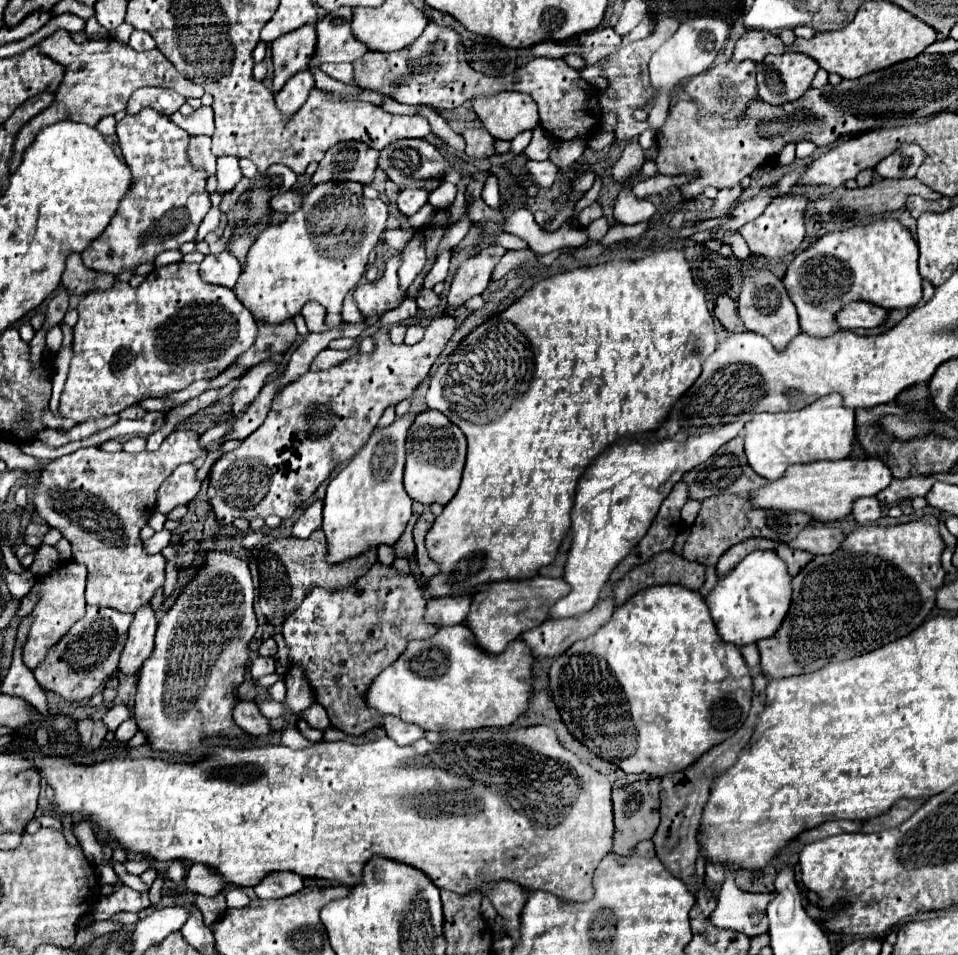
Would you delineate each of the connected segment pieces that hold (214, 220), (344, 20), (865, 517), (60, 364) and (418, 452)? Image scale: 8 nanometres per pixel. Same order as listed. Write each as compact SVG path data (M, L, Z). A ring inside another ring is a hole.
M211 208L211 212L205 216L205 220L199 226L199 234L197 234L197 240L195 242L199 242L201 238L205 238L207 232L213 232L221 224L221 216L223 216L221 208Z
M345 6L329 12L317 24L317 52L309 66L319 66L321 62L355 62L369 48L361 44L351 32L353 8Z
M857 498L857 500L853 502L851 514L853 514L853 518L855 518L859 524L879 520L879 518L881 518L879 500L877 500L877 498Z
M67 346L67 348L61 348L57 352L57 358L55 358L55 368L53 368L53 386L51 402L49 402L49 410L53 412L53 416L57 418L63 418L59 414L59 396L63 392L63 384L67 380L67 372L69 372L69 362L71 362L71 356L73 356L73 350Z
M425 410L417 416L407 434L407 464L405 464L405 490L421 504L447 504L459 490L465 466L467 440L465 434L437 410Z

